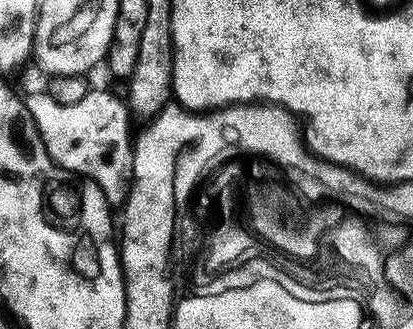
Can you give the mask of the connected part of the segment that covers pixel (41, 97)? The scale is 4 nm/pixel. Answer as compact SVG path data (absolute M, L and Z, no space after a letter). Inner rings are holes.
M47 90L26 96L28 113L50 154L50 158L68 172L92 180L102 190L109 205L120 206L128 199L132 178L132 150L134 128L128 121L130 108L123 99L112 92L89 90L86 98L71 106L54 102ZM121 100L121 101L120 101Z

